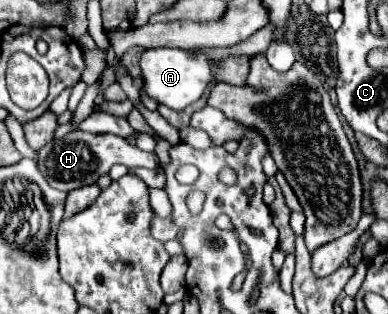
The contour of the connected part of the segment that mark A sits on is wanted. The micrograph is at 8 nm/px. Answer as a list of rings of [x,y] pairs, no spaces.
[[[145,49],[139,65],[145,97],[163,103],[175,111],[181,111],[189,103],[197,101],[203,95],[205,87],[213,81],[211,59],[203,53],[191,53],[183,49]]]

